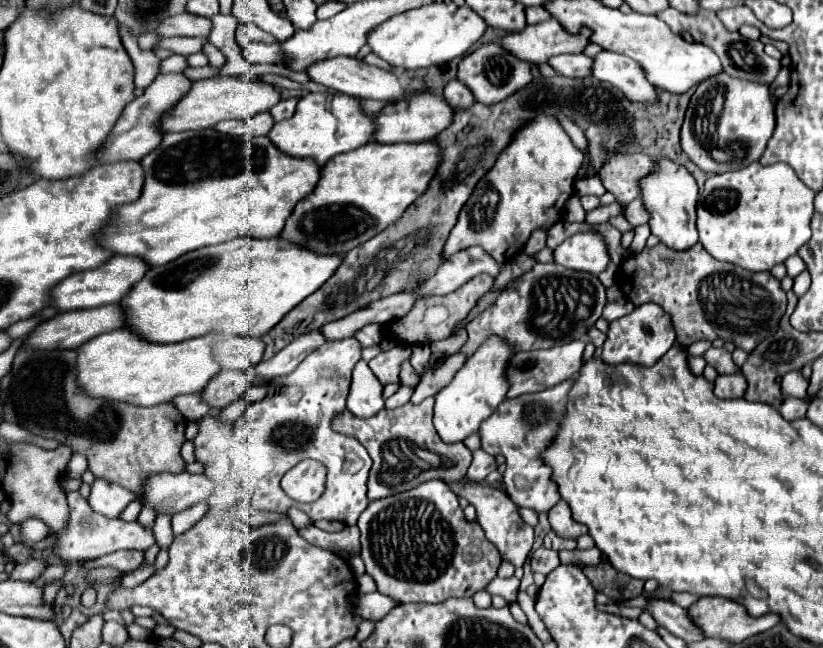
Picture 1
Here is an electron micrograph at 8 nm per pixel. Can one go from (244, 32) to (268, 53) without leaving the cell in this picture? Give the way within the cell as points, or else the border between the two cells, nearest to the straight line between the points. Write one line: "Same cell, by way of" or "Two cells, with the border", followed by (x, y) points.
Two cells, with the border (243, 47), (246, 47), (248, 44), (251, 44), (255, 41), (261, 41), (261, 43), (264, 44), (271, 44), (273, 41), (276, 41)

